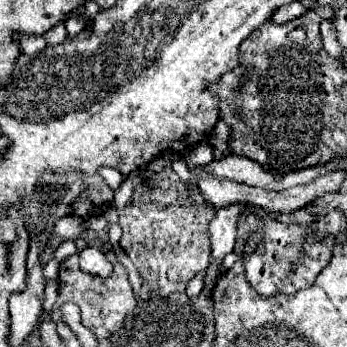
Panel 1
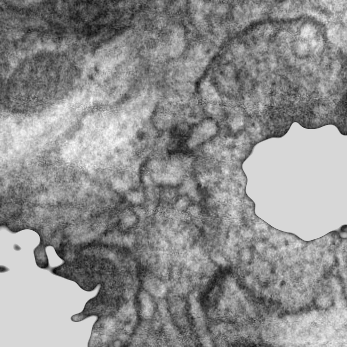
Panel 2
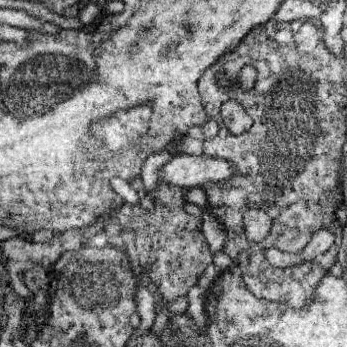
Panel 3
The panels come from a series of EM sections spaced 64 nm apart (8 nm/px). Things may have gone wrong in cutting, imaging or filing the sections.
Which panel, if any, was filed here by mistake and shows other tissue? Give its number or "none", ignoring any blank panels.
none

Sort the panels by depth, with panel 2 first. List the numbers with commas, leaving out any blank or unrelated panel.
2, 3, 1

